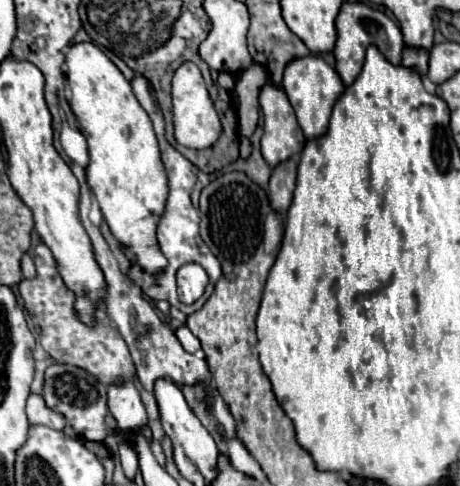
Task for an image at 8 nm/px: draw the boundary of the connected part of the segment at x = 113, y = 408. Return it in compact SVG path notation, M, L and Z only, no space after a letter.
M126 381L126 385L108 385L108 409L120 429L134 429L134 433L142 433L142 427L148 425L146 409L130 381Z

